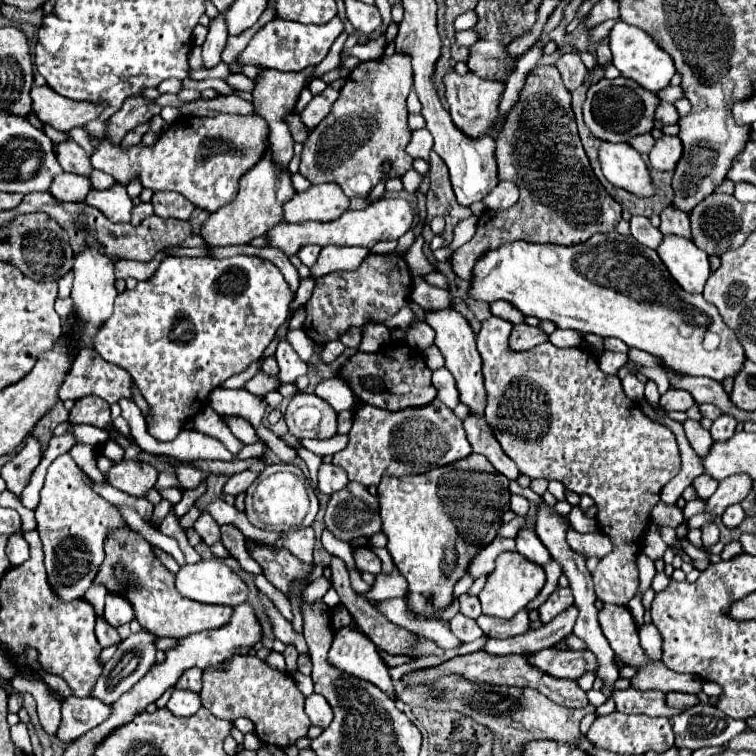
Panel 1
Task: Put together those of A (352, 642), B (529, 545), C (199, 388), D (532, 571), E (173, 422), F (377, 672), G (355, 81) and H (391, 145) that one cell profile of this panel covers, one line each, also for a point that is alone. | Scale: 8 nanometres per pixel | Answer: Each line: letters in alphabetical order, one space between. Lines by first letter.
A F
B
C E
D
G H

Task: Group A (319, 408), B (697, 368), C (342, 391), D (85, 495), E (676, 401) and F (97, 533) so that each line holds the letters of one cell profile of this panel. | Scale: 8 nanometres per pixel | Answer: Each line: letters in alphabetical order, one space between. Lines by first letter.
A
B
C
D F
E

